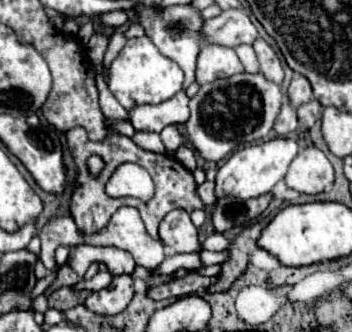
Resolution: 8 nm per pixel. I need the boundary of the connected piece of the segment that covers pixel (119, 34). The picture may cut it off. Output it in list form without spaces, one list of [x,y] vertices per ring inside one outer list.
[[[126,21],[126,25],[114,29],[114,35],[112,35],[112,39],[110,39],[108,51],[106,51],[106,55],[104,55],[104,77],[106,77],[106,71],[108,71],[110,61],[112,61],[112,59],[118,55],[118,51],[124,47],[124,43],[126,43],[126,39],[124,39],[124,31],[126,31],[132,23],[134,23],[134,21]]]

